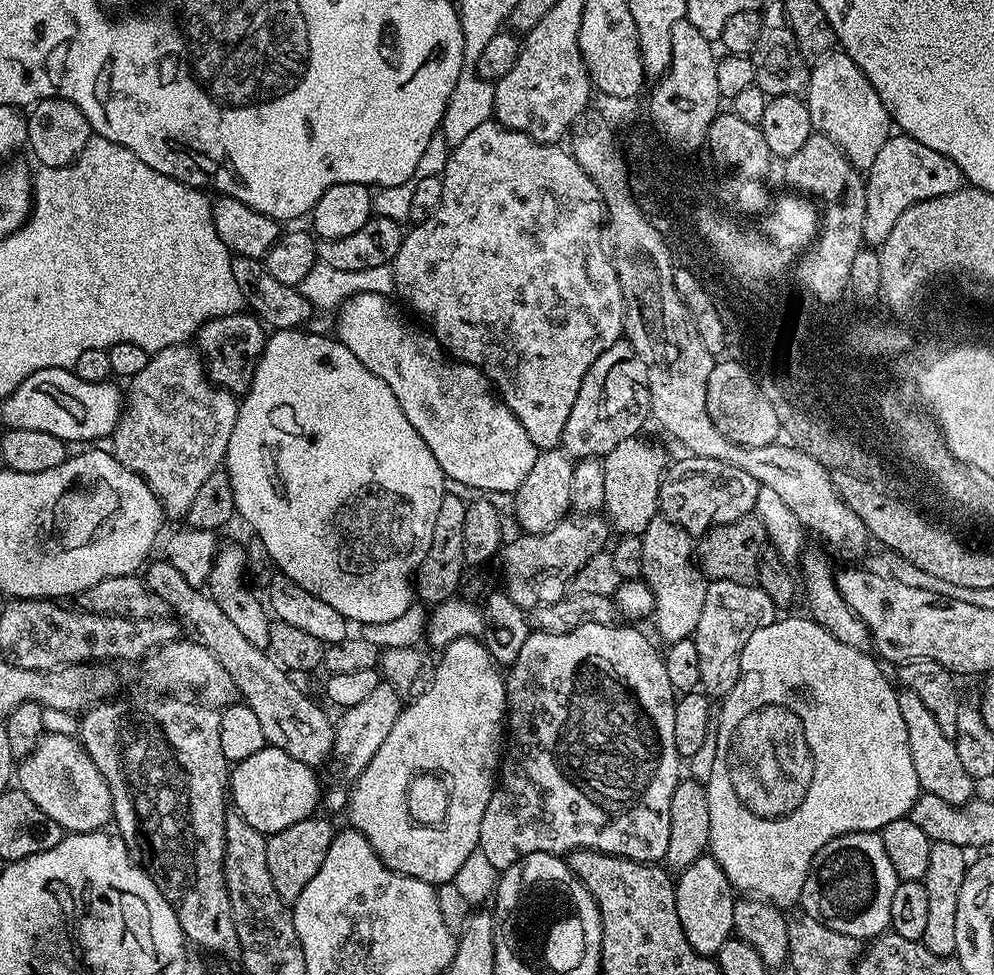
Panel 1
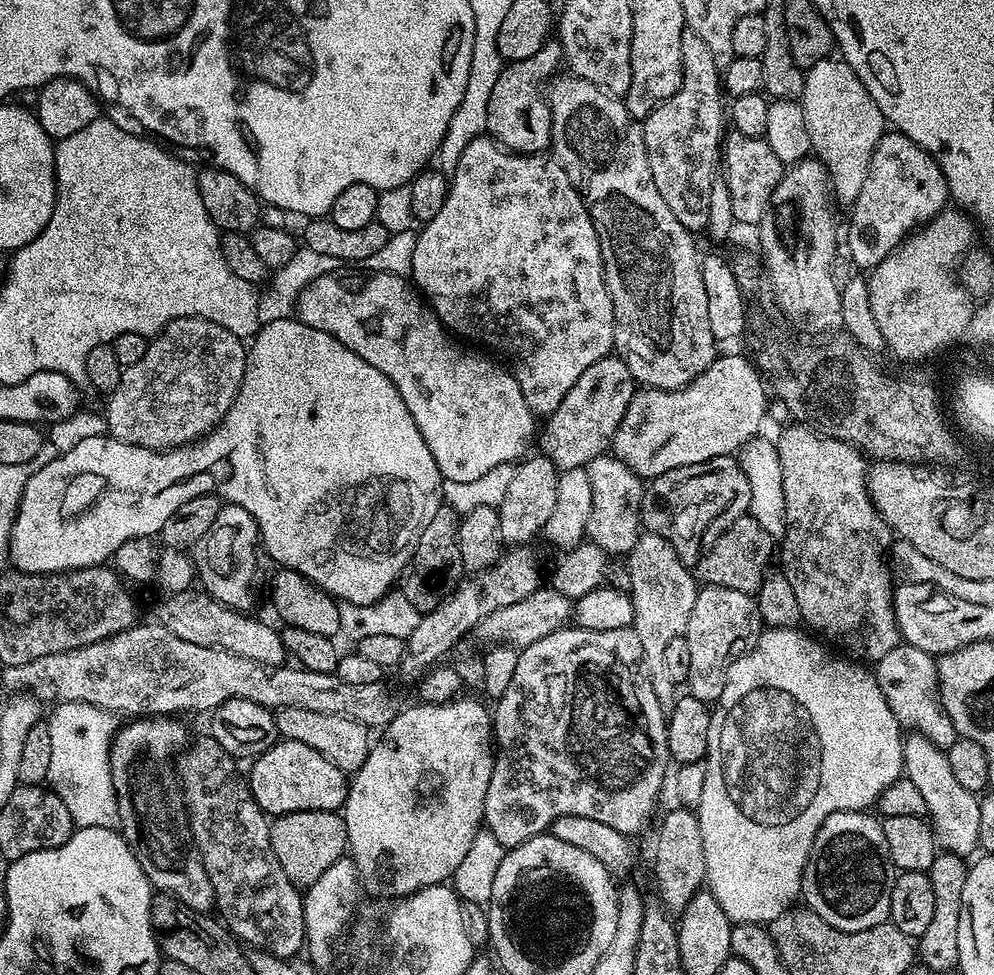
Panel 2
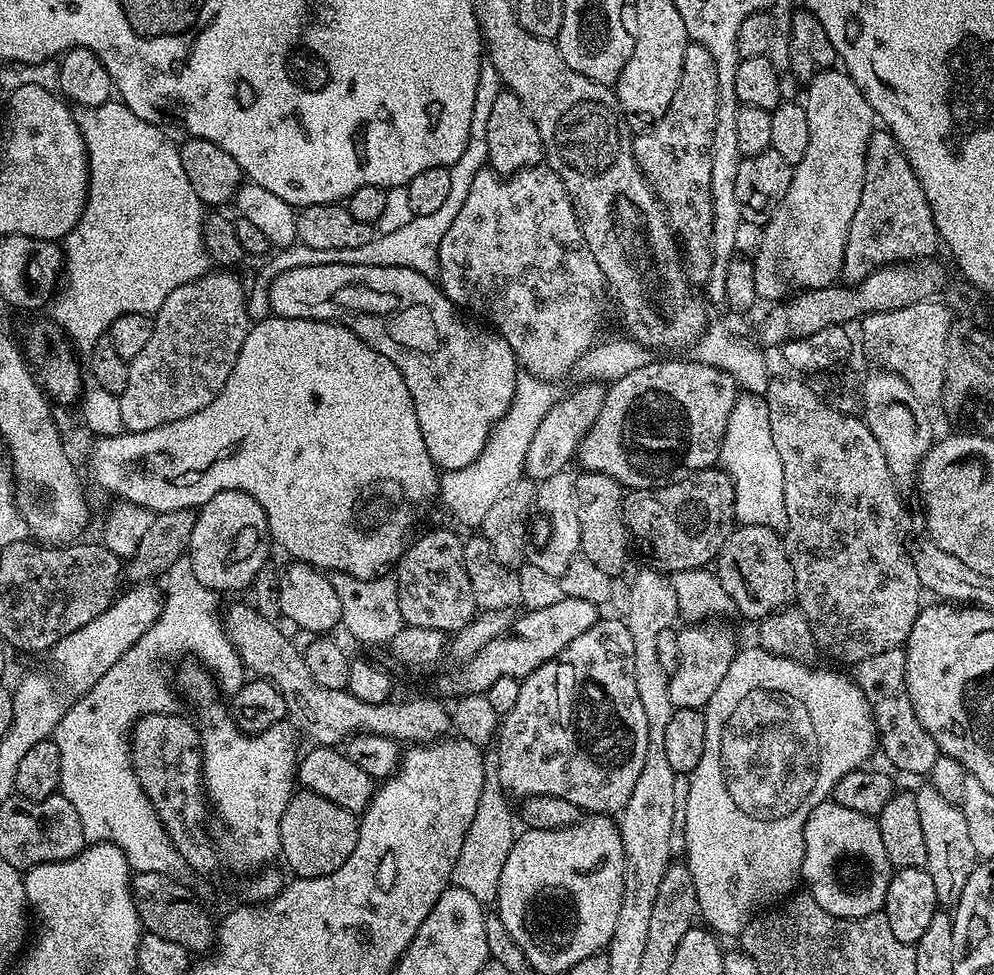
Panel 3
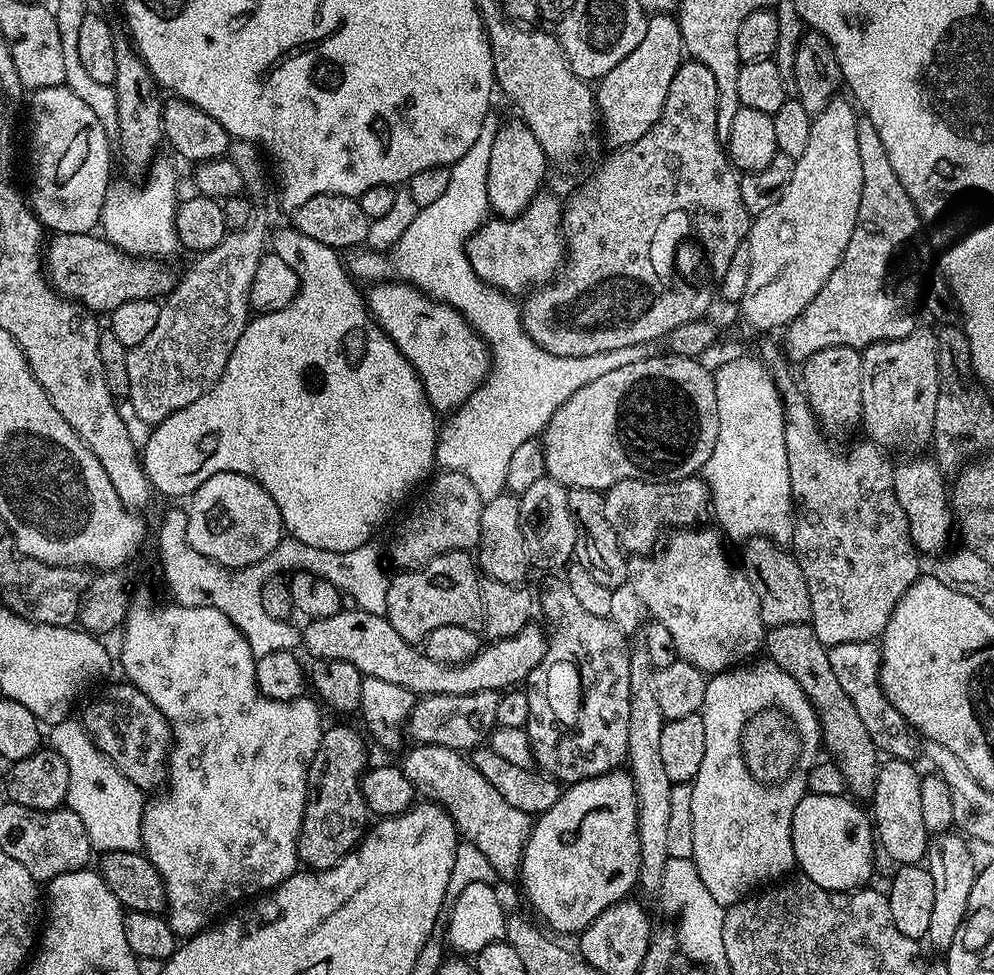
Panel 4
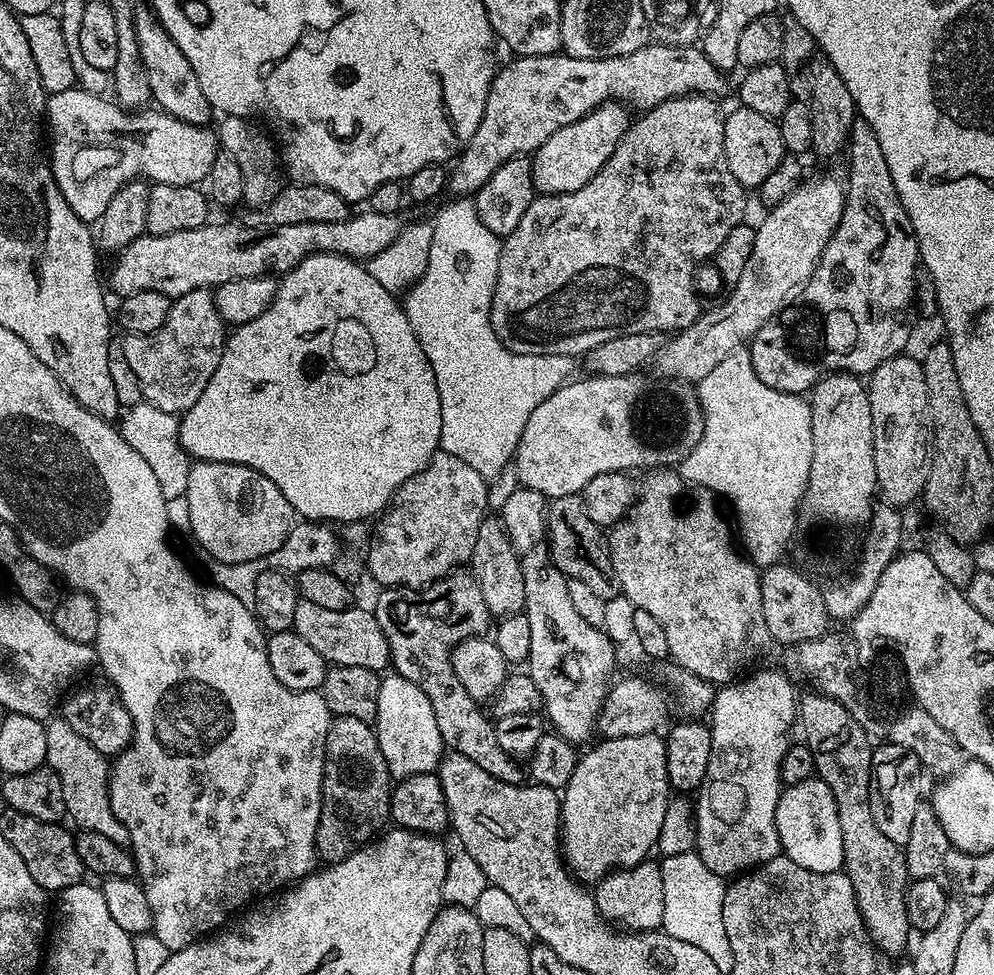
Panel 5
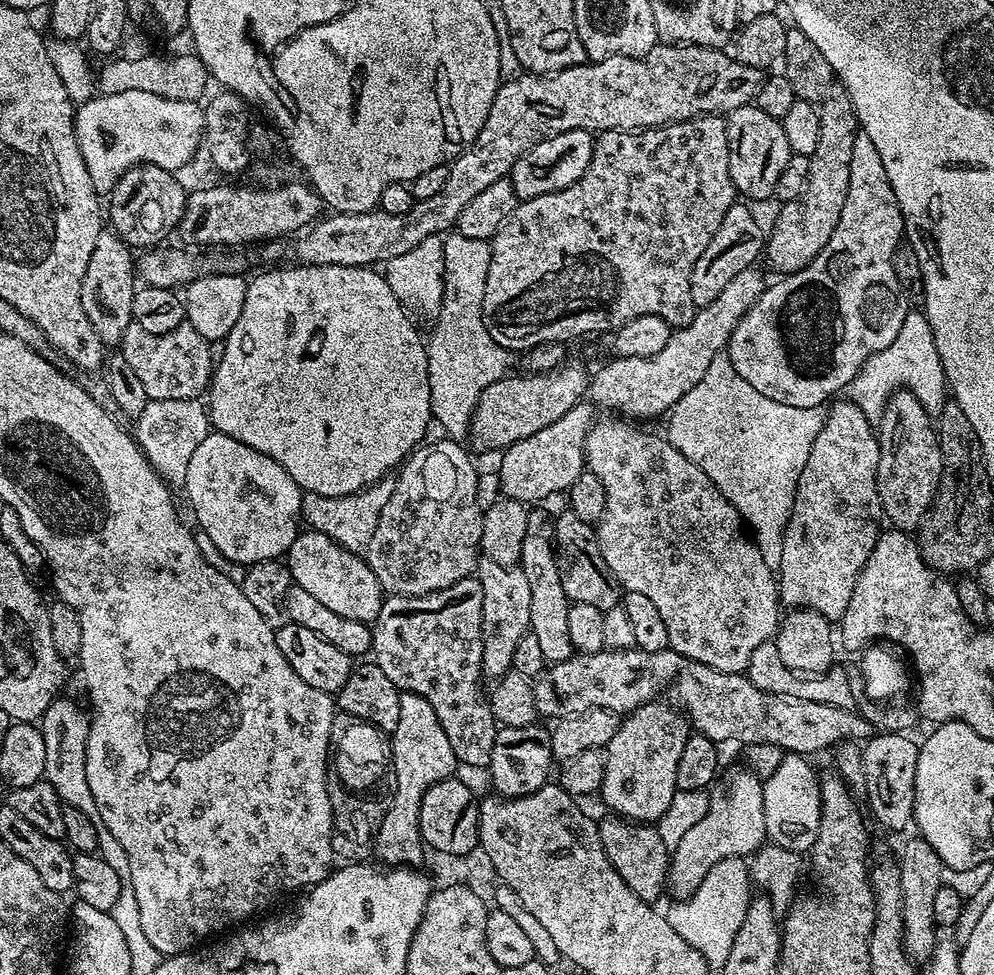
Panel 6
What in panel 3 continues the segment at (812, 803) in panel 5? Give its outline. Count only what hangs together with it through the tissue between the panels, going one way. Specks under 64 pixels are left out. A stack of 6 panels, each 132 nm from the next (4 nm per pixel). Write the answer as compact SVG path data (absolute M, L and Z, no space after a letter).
M831 802L819 804L810 814L810 818L804 827L804 870L803 879L808 880L807 895L814 898L814 902L818 902L818 906L822 906L822 910L826 910L830 914L834 914L838 918L846 918L847 920L861 920L870 914L881 911L886 902L886 890L890 886L890 878L893 874L892 863L890 858L886 858L886 846L882 846L882 834L880 833L879 823L873 817L866 814L858 814L858 810L846 810L846 806L838 806Z

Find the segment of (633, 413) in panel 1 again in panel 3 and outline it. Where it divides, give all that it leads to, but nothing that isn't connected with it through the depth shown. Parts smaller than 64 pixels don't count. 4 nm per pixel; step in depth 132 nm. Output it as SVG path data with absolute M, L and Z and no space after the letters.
M584 382L581 388L573 390L569 396L561 395L550 410L546 410L546 418L534 430L534 439L526 450L524 459L524 476L529 480L542 481L554 474L565 471L568 463L577 459L582 438L594 426L594 418L598 418L598 410L602 410L604 401L605 385L600 382Z

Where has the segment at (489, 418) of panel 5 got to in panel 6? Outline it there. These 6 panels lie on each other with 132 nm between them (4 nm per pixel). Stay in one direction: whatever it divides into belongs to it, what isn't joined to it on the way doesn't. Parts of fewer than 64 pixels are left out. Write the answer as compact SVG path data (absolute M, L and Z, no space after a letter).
M459 234L443 237L445 248L445 294L432 333L427 333L430 402L435 423L444 427L443 435L457 442L469 435L479 395L491 383L509 375L508 349L498 346L486 330L482 318L482 298L486 274L490 270L491 243Z

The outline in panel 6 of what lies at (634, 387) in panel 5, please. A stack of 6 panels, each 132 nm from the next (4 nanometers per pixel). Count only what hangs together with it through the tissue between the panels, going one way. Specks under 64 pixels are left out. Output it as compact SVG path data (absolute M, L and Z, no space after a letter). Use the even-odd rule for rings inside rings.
M579 402L562 418L546 426L544 430L516 441L504 449L498 471L500 490L507 499L516 500L525 506L548 500L555 492L567 493L569 486L586 471L584 447L588 431L594 423L593 405ZM536 500L536 501L535 501Z

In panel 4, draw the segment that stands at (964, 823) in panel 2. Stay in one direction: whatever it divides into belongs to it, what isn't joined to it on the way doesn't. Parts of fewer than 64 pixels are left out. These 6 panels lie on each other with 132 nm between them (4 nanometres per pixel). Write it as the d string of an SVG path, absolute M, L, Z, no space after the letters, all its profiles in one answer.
M936 834L929 839L926 867L930 878L934 878L934 911L930 917L930 930L926 944L932 948L946 950L954 942L958 930L968 915L970 890L976 881L978 867L968 849L969 841L963 835Z

